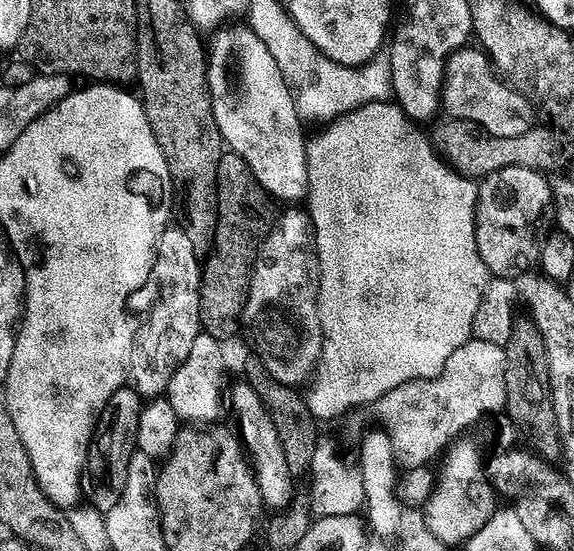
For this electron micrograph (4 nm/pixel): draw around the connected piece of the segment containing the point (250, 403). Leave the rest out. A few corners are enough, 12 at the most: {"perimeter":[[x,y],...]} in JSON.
{"perimeter":[[242,379],[228,405],[263,506],[285,511],[296,477],[269,411]]}

